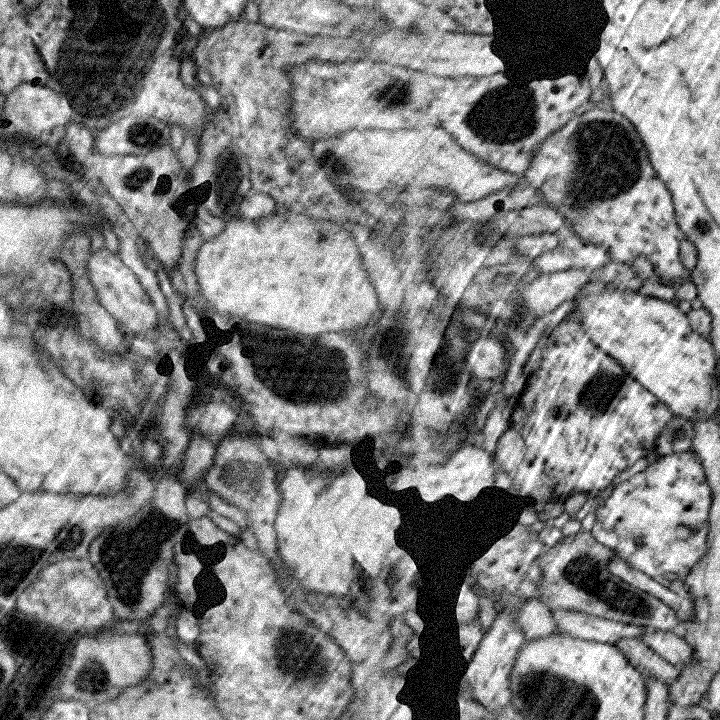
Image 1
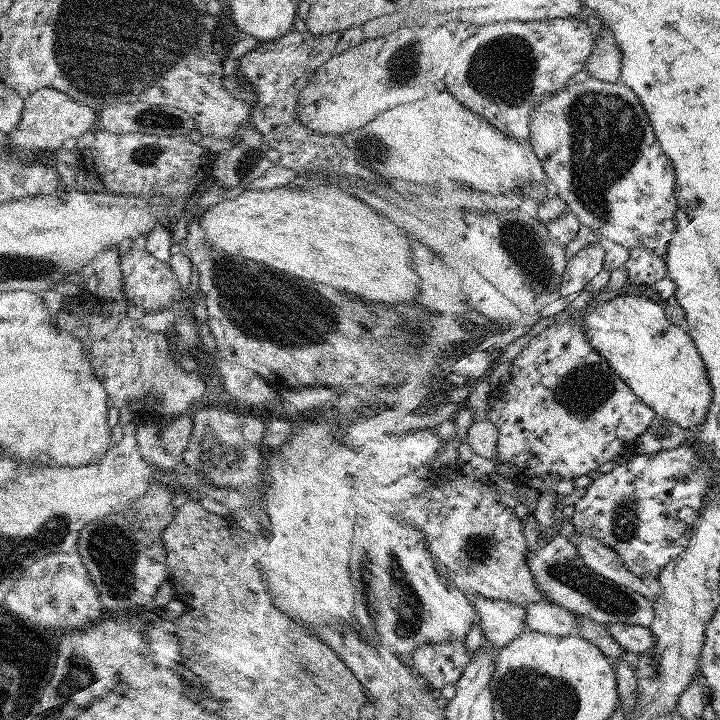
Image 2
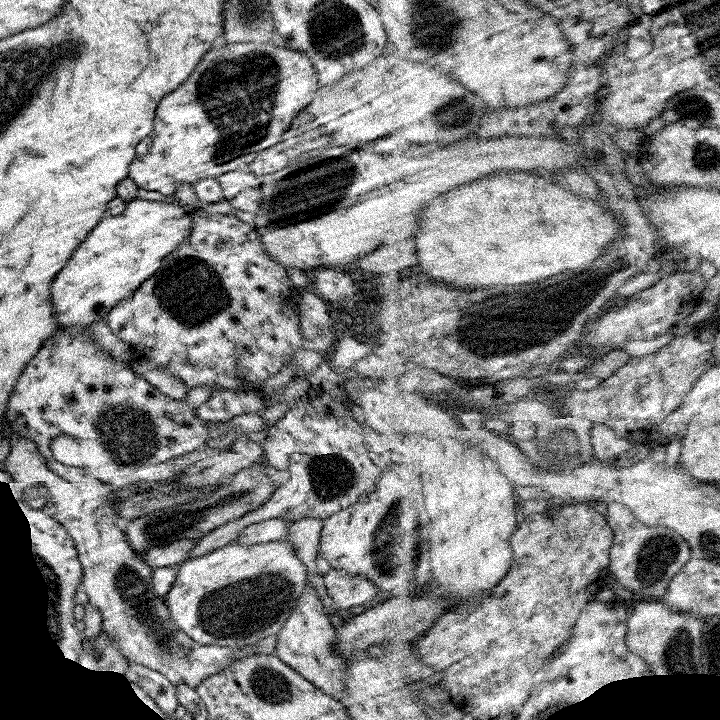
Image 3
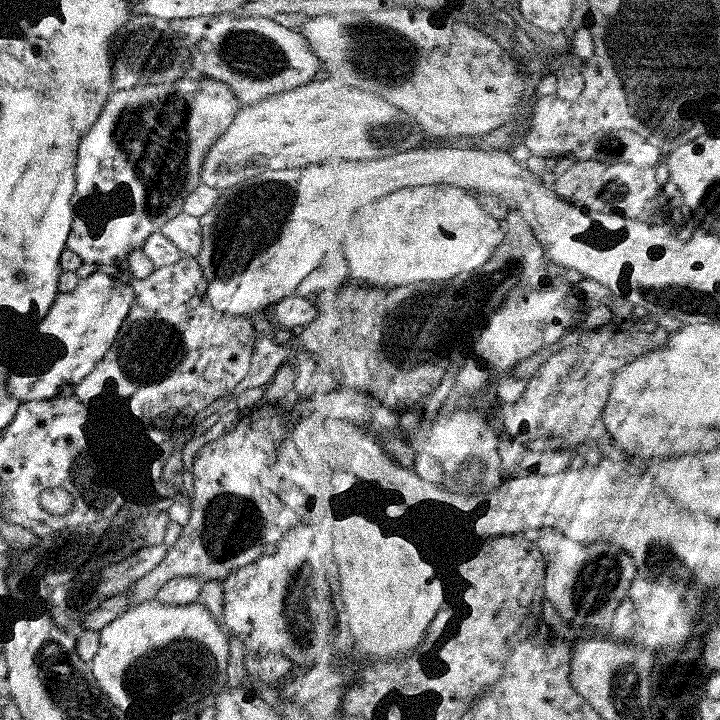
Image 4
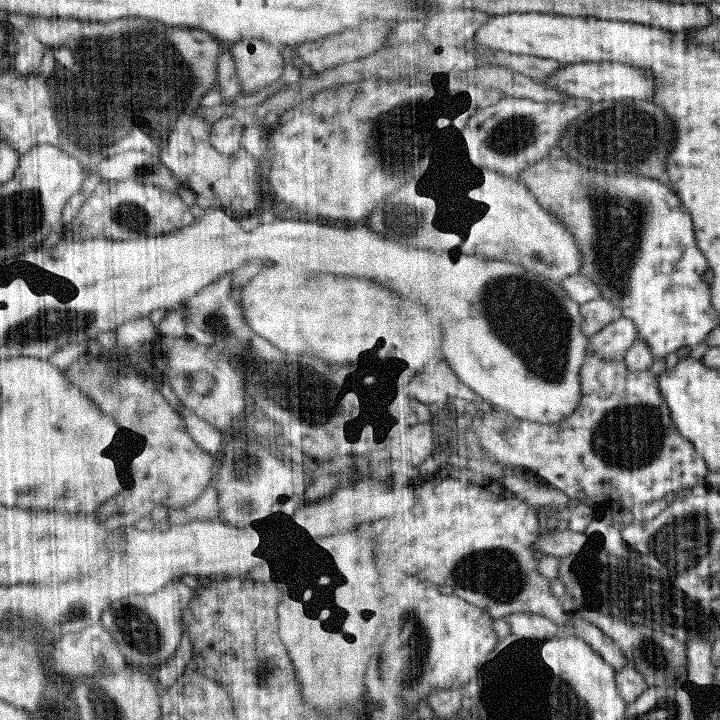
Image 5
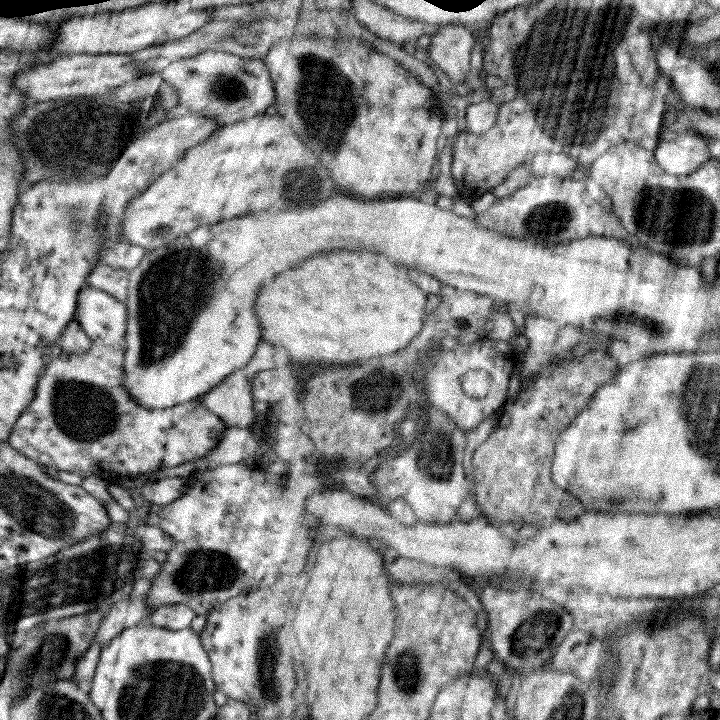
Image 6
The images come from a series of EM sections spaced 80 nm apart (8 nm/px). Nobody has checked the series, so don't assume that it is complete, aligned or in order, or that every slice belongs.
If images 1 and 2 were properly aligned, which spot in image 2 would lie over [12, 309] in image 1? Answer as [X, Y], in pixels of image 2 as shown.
[33, 300]

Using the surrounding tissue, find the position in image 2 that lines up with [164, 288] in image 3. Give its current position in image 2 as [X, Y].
[608, 390]

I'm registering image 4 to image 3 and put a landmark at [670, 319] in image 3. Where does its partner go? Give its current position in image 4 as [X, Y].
[570, 325]

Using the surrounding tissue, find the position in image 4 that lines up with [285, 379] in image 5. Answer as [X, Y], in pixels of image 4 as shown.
[435, 313]

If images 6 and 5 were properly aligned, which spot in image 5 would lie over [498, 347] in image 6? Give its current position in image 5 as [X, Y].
[180, 346]

